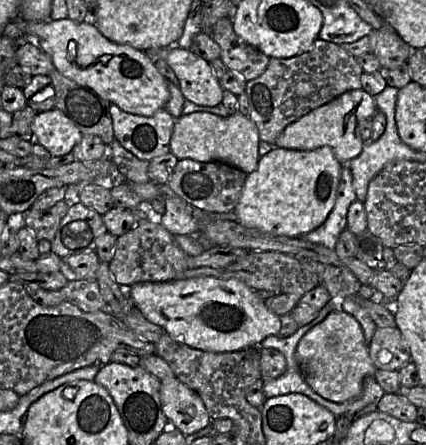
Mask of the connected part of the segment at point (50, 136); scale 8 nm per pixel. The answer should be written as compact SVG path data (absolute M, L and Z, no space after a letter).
M61 110L39 112L32 122L33 141L42 145L51 157L72 152L83 134Z

